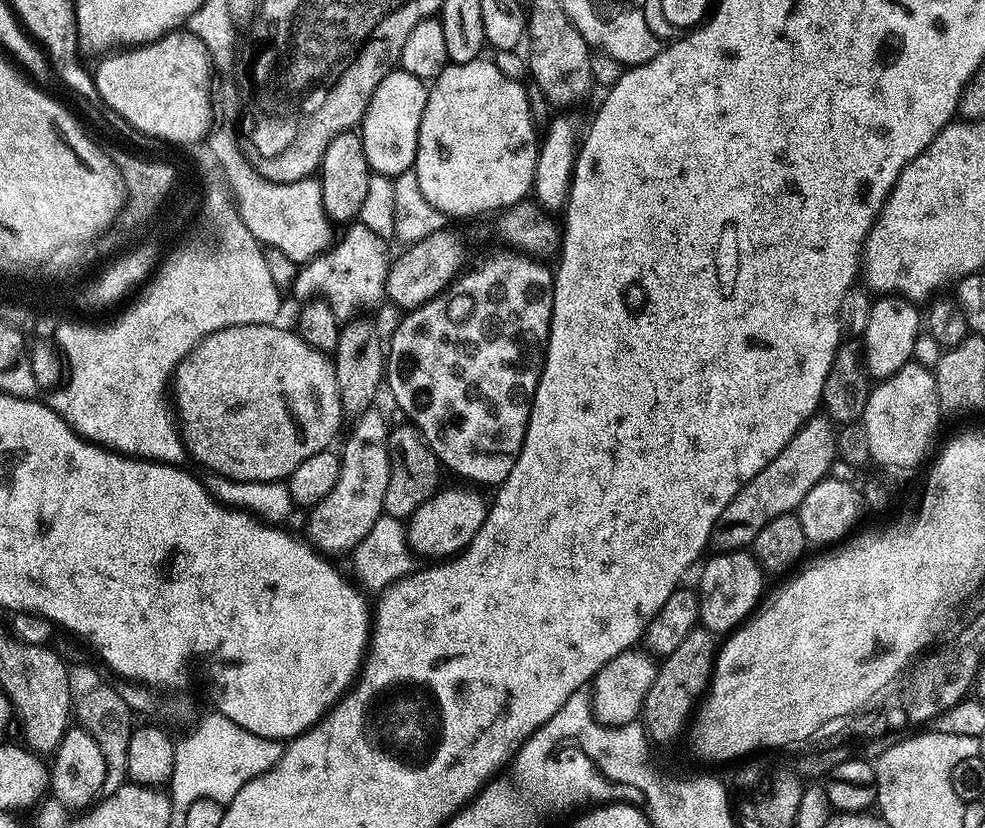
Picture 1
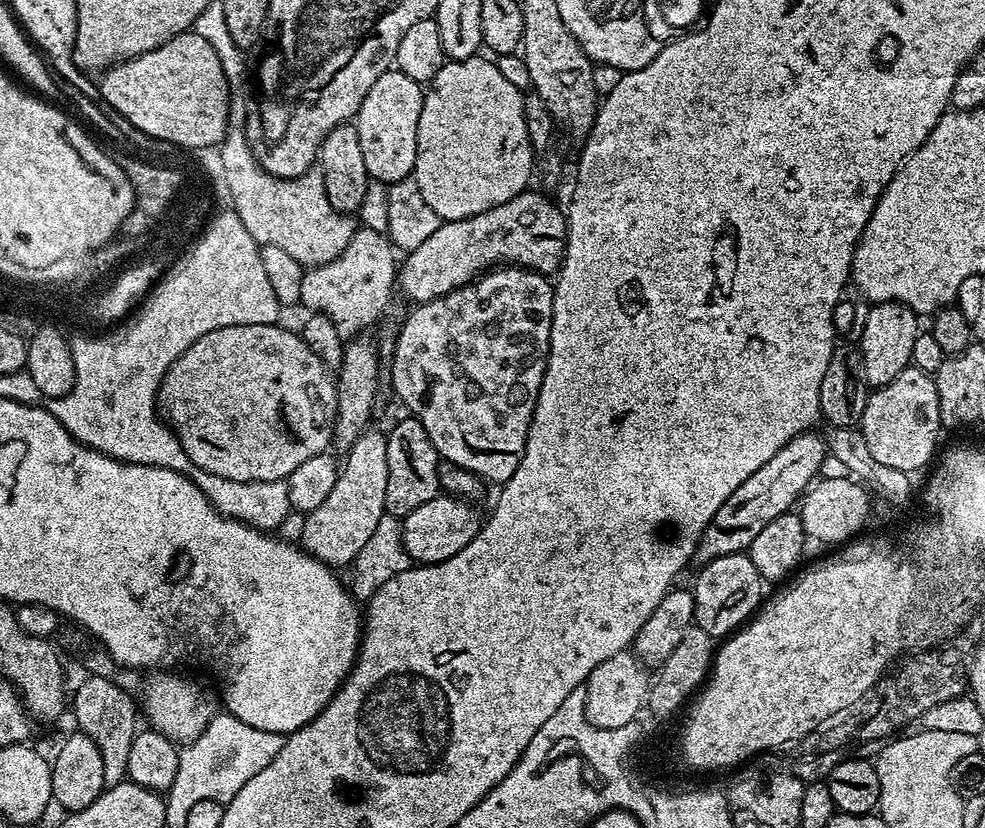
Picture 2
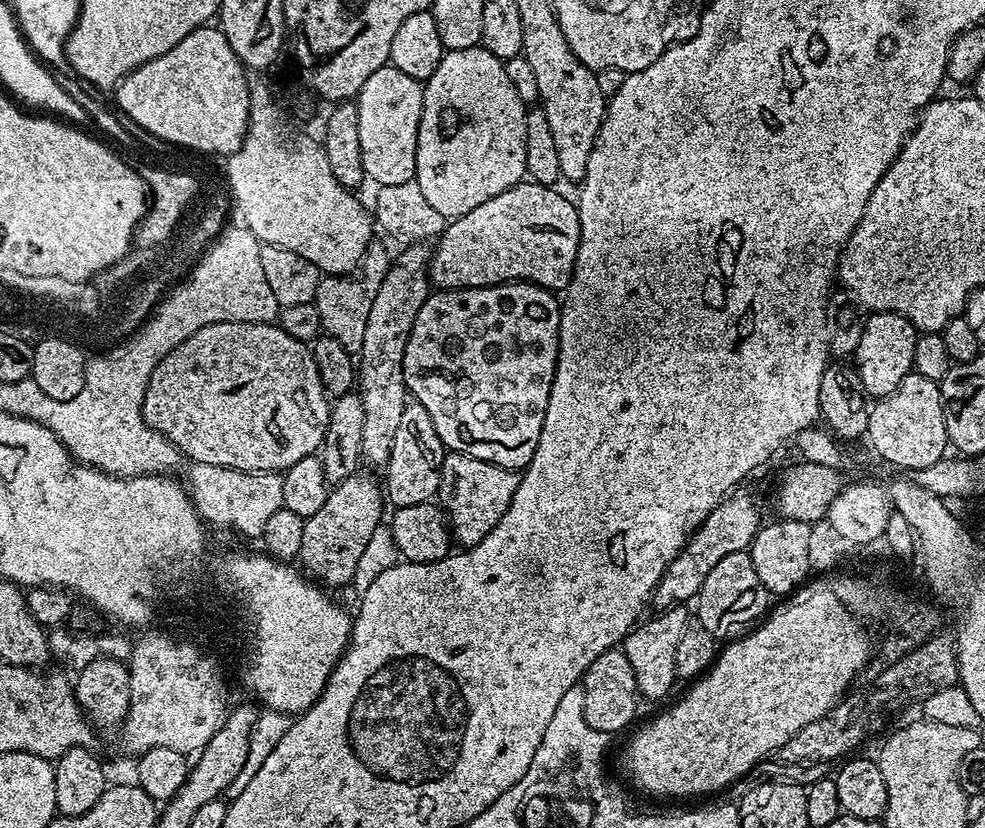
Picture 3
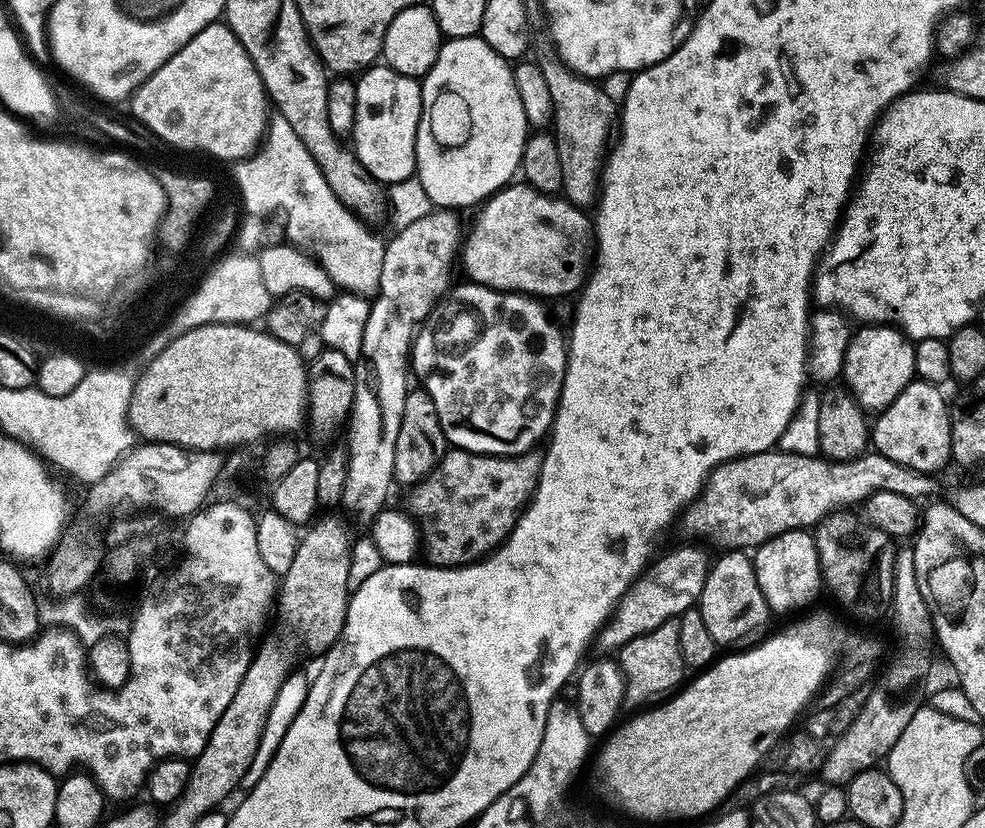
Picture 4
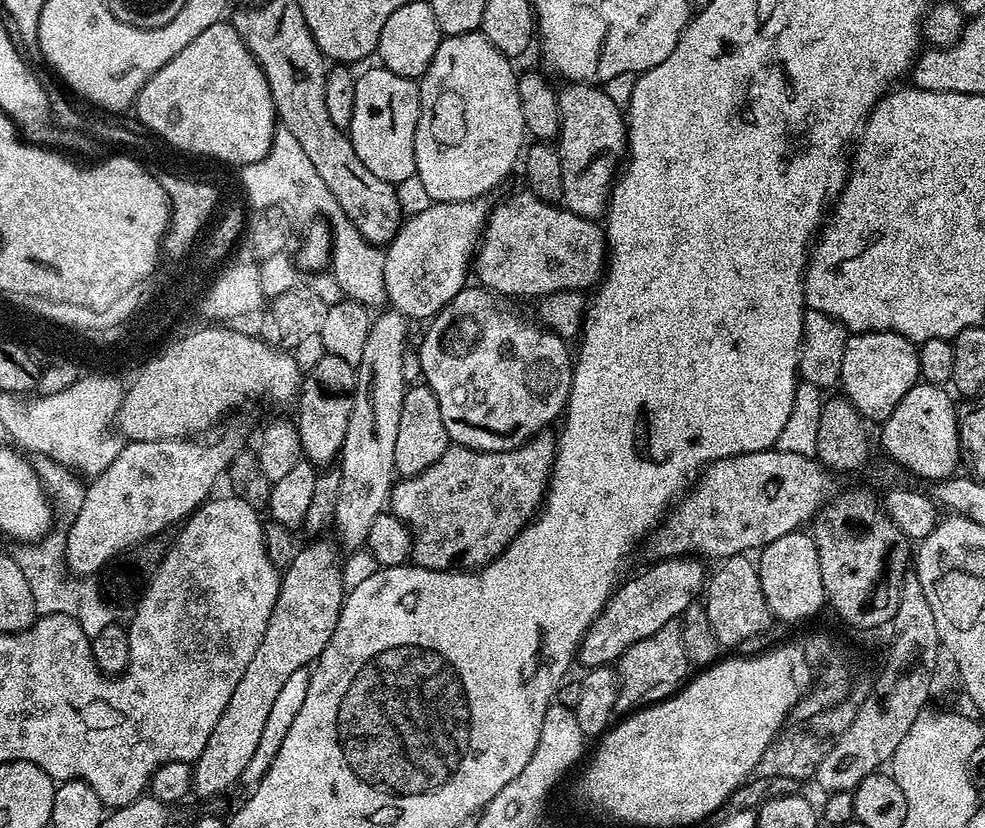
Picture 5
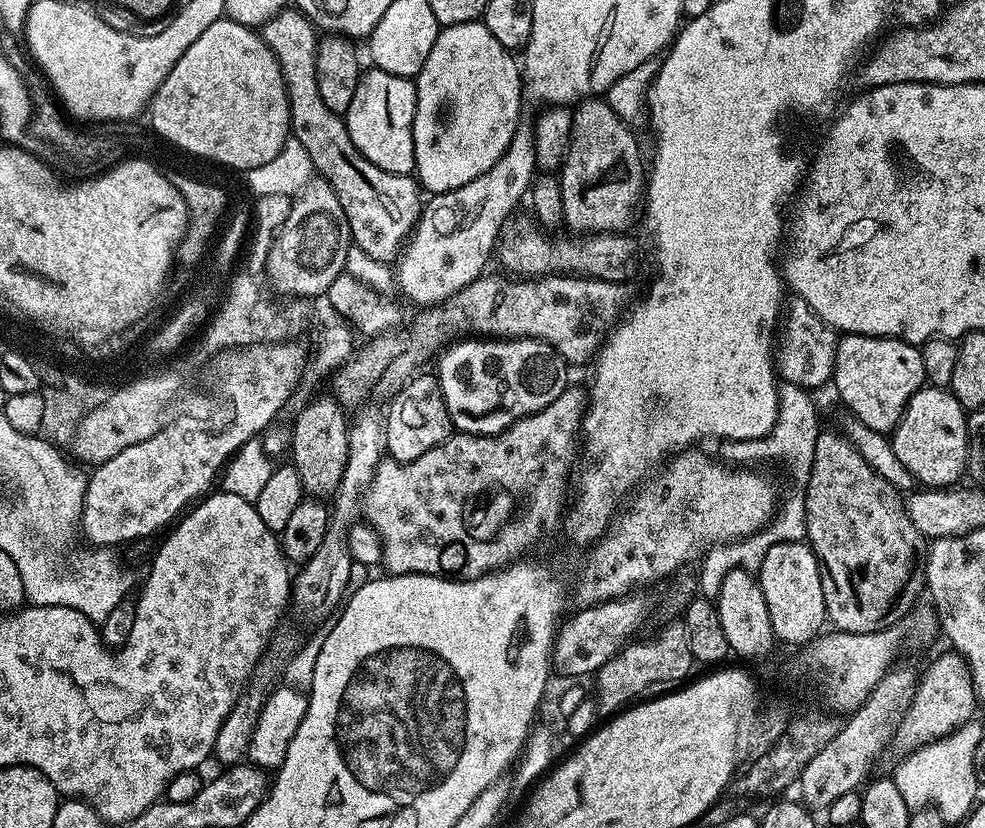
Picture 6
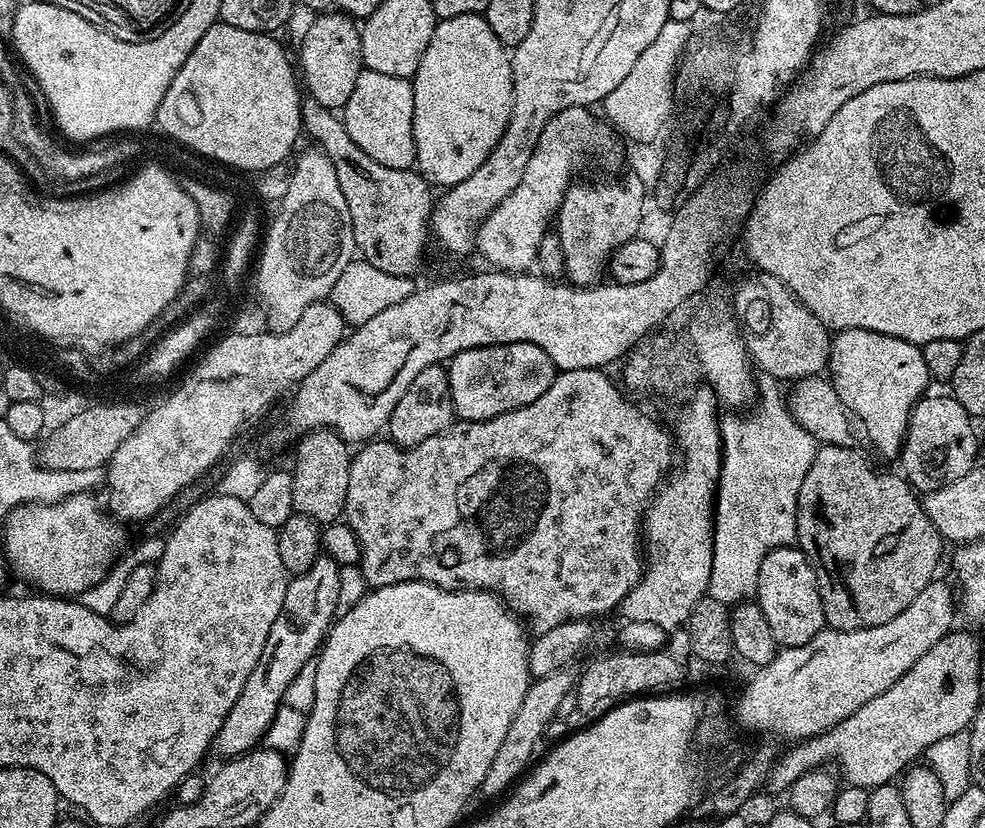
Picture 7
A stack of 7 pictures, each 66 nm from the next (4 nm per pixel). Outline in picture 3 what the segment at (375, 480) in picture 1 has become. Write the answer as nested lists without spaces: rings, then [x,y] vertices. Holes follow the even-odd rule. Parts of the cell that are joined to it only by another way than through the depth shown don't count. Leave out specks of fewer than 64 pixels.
[[[357,474],[335,485],[329,491],[326,502],[322,502],[318,514],[307,517],[304,521],[298,555],[299,562],[304,563],[303,571],[313,581],[329,589],[340,588],[343,584],[351,585],[354,570],[358,570],[358,558],[362,558],[362,550],[366,550],[370,534],[381,527],[380,515],[384,508],[386,509],[386,500],[381,485],[377,481],[375,484],[368,476]]]

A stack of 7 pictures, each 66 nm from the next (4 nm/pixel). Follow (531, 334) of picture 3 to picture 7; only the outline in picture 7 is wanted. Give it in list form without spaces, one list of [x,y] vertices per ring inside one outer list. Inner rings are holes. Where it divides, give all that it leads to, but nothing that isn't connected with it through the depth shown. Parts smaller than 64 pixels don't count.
[[[491,344],[485,348],[471,348],[460,352],[446,364],[448,370],[448,385],[452,395],[452,410],[460,420],[489,420],[498,414],[513,412],[533,404],[554,382],[558,374],[554,362],[542,350],[533,344]]]

